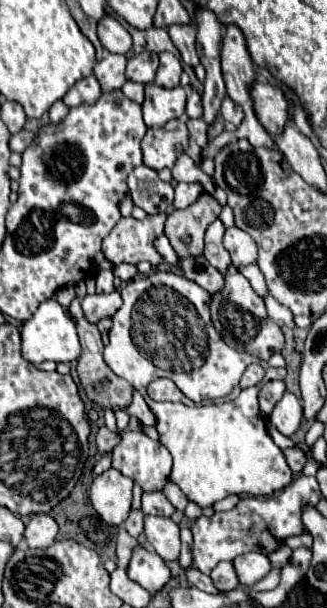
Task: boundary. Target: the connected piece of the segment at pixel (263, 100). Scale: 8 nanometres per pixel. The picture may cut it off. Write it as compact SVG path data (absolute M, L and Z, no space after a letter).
M255 80L249 92L253 100L253 110L259 122L263 124L263 128L271 136L279 134L279 130L283 130L283 126L291 118L289 102L285 100L283 92L271 84L263 84L261 80Z

